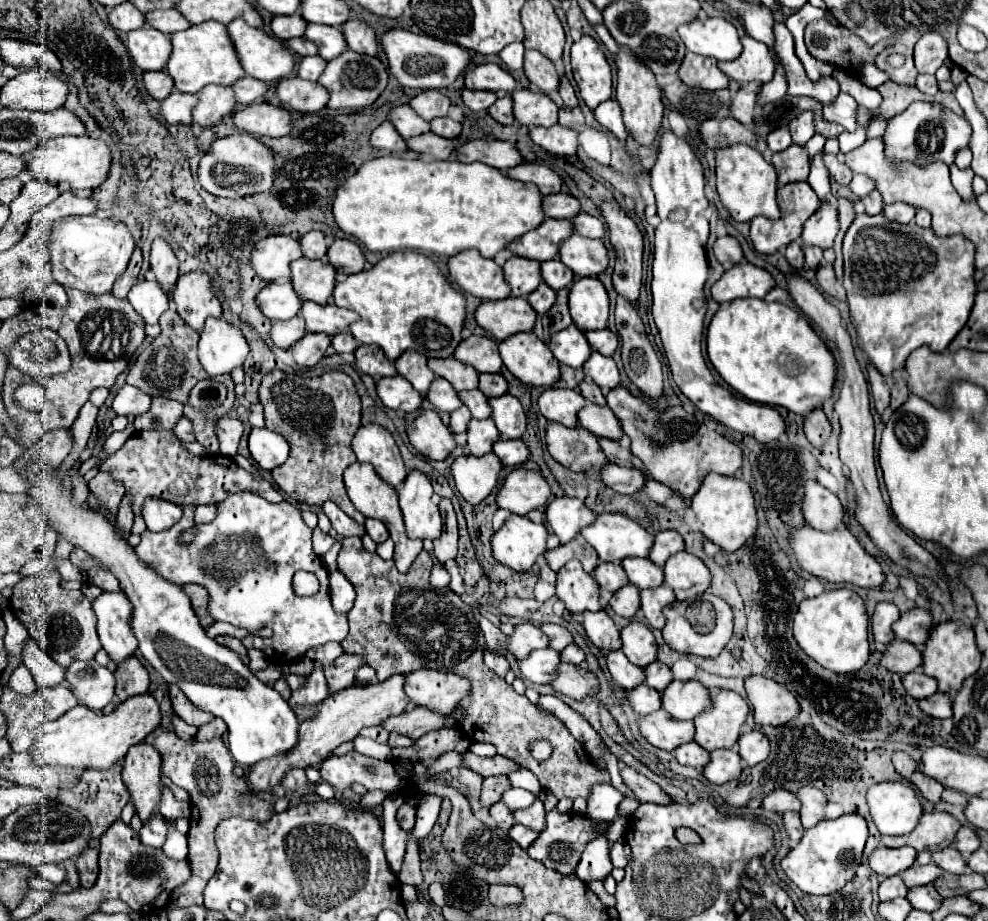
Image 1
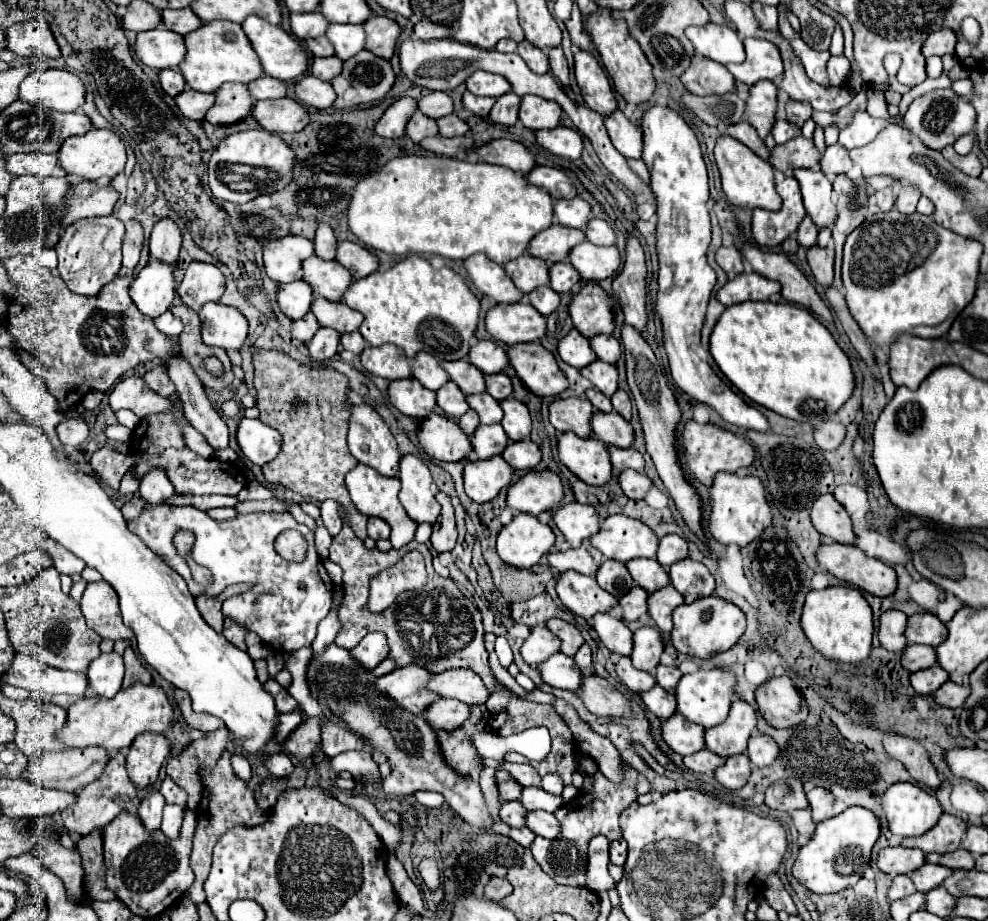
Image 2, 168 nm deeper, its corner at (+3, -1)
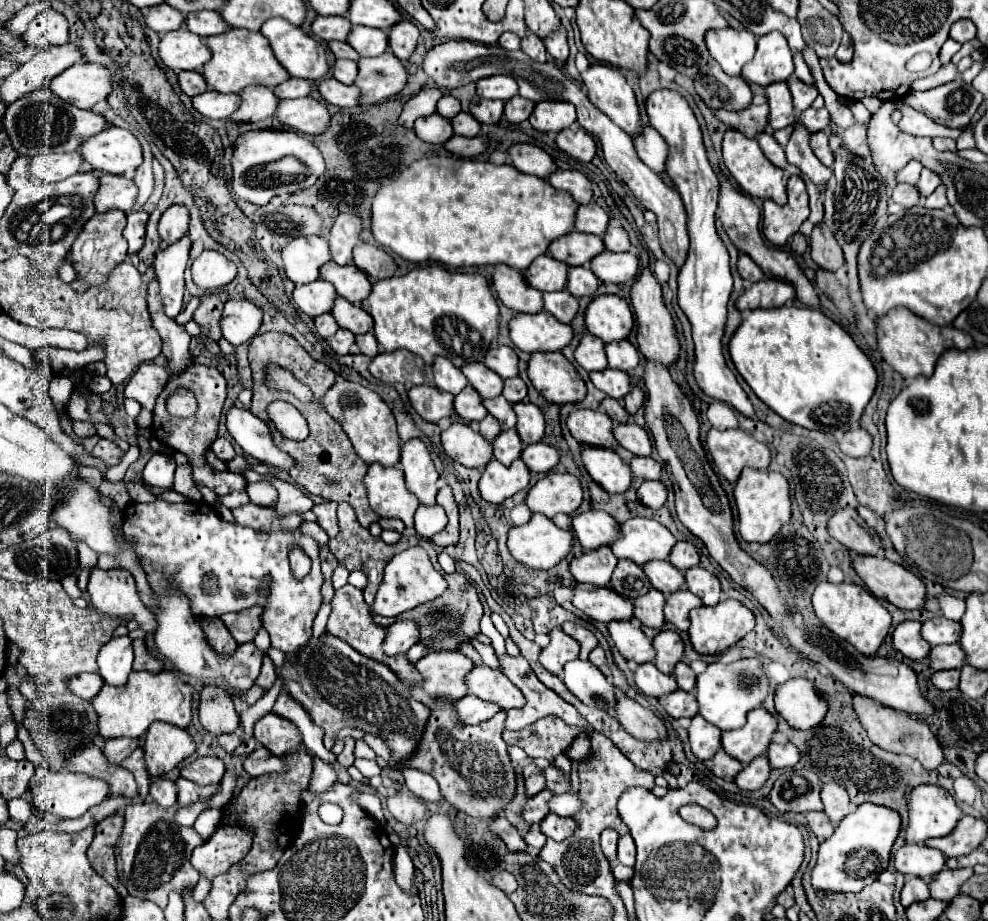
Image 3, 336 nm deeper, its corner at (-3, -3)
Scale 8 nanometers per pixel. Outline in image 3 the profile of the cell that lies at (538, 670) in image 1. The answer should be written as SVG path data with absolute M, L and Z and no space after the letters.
M580 659L570 661L564 665L560 679L584 705L604 709L606 713L614 715L614 685L602 675L602 671L596 665Z

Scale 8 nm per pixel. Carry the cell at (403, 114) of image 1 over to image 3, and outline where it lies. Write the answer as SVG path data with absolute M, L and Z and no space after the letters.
M434 113L430 117L420 117L414 123L414 131L426 143L446 143L454 135L452 123L438 113Z

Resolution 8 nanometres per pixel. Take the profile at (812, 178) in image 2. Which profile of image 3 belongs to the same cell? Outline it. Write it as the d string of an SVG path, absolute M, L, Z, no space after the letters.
M800 123L794 125L794 133L790 137L790 143L786 145L786 157L802 173L806 173L818 185L818 189L824 193L826 183L832 177L832 169L824 167L818 161L818 157L814 155L812 147L810 147L810 131L806 131L806 127L802 127Z

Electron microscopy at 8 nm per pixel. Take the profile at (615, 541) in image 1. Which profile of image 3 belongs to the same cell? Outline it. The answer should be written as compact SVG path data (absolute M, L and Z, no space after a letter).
M630 519L622 523L622 539L612 543L612 551L618 559L630 559L638 565L646 565L654 559L668 559L676 537L654 519Z

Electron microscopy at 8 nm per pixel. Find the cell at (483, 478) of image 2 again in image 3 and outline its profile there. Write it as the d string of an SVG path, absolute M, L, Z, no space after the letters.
M492 459L480 479L480 495L488 503L502 503L514 493L522 491L530 483L530 469L516 459L510 467L504 467L498 459Z

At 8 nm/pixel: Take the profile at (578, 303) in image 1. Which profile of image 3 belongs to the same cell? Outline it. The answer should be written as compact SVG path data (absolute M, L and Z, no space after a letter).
M600 295L586 309L586 327L604 343L628 339L634 327L630 305L618 295Z

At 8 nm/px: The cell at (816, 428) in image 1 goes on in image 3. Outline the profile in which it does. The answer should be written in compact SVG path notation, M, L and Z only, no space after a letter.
M850 429L838 439L838 445L850 457L866 457L872 449L872 435L866 429Z

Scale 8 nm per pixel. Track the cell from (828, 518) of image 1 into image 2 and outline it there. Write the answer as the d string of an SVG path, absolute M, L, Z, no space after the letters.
M830 493L814 499L810 519L816 531L824 537L830 537L836 543L854 543L854 531L848 513Z

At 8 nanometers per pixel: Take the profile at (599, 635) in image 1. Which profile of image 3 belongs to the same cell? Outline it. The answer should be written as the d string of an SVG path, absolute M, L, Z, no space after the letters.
M612 621L608 623L608 631L614 639L614 645L626 659L636 663L654 661L652 641L642 633L640 627L632 625L630 621Z

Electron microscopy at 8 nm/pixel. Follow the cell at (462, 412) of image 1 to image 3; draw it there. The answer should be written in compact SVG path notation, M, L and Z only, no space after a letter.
M486 415L486 419L482 419L482 421L478 423L478 427L480 427L480 433L482 433L488 441L494 441L494 439L502 433L502 427L500 427L498 419L494 419L492 415Z

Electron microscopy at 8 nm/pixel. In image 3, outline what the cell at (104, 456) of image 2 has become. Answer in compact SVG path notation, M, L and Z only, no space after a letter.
M100 439L100 441L96 443L96 447L94 447L92 453L94 453L98 459L102 459L108 467L110 467L110 465L118 465L120 459L124 457L124 451L122 451L114 441L110 441L110 439Z

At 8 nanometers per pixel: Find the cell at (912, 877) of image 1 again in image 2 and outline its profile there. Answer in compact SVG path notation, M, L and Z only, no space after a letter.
M926 863L926 865L922 865L920 869L916 869L914 873L910 873L910 879L914 881L914 885L916 885L916 889L918 889L920 893L928 893L930 889L942 885L942 881L944 881L950 873L952 873L952 869L948 869L948 867Z

